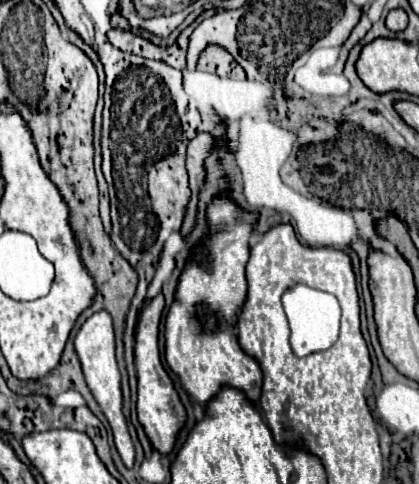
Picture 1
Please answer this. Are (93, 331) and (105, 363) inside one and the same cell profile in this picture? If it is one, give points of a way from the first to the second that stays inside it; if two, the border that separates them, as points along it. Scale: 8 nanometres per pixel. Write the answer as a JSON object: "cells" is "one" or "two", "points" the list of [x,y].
{"cells":"one","points":[[105,347]]}

